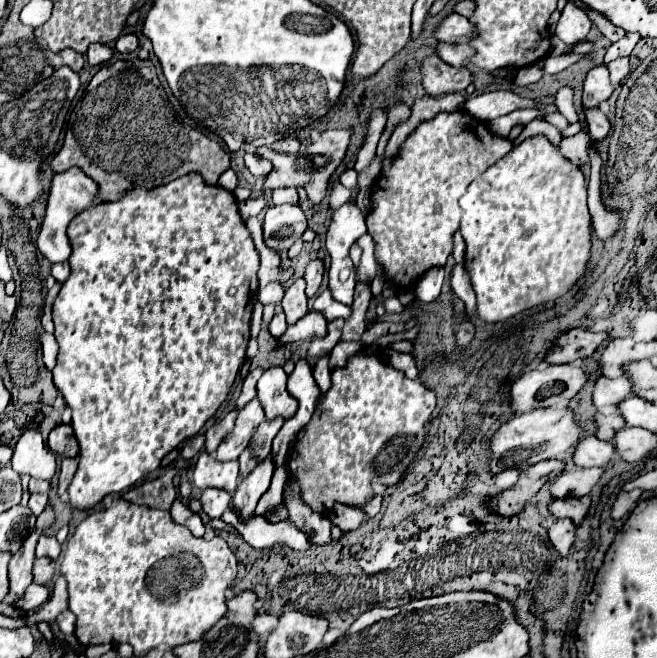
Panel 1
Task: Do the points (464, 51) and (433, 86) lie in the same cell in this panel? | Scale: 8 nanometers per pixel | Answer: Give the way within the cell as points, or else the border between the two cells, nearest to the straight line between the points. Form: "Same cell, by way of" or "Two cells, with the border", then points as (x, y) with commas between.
Two cells, with the border (435, 54), (435, 56), (442, 58), (446, 63), (449, 63), (450, 65), (456, 67), (465, 66)

